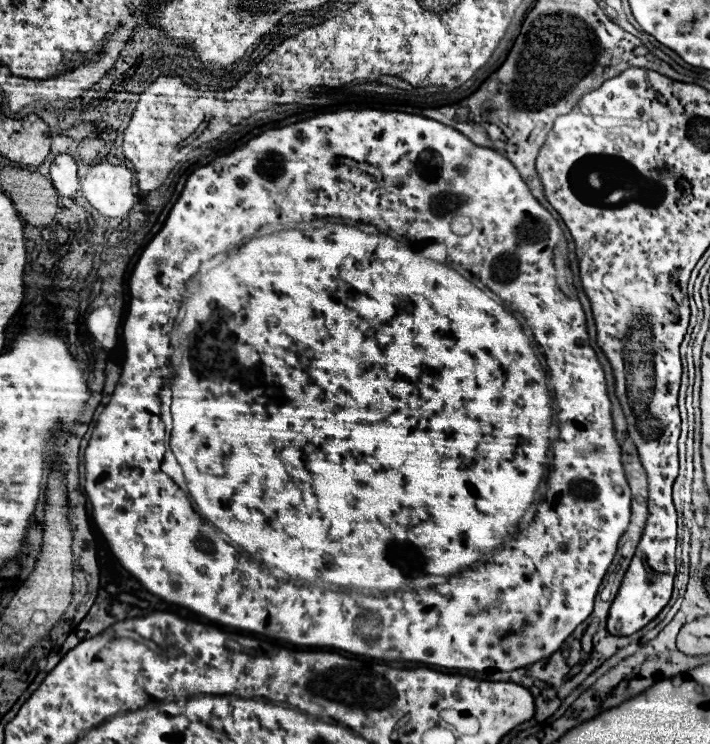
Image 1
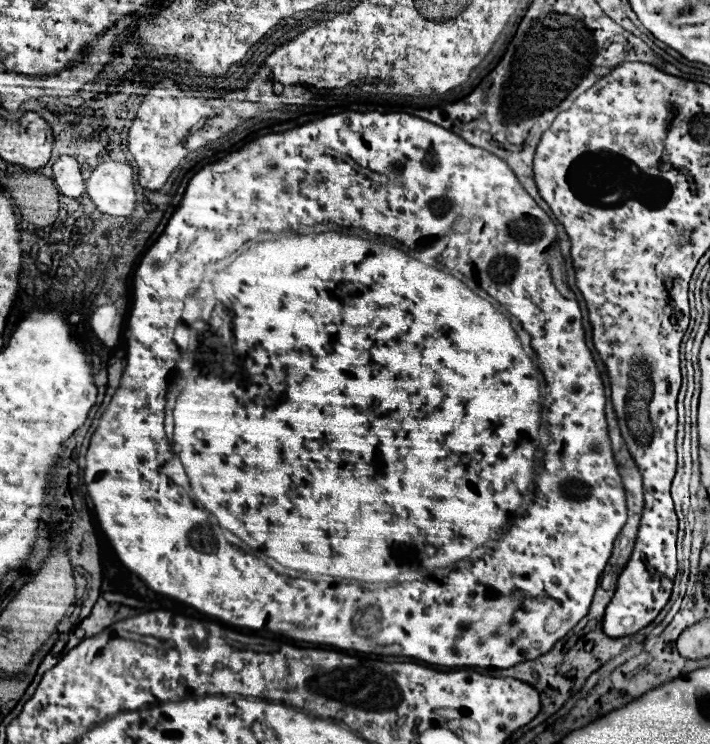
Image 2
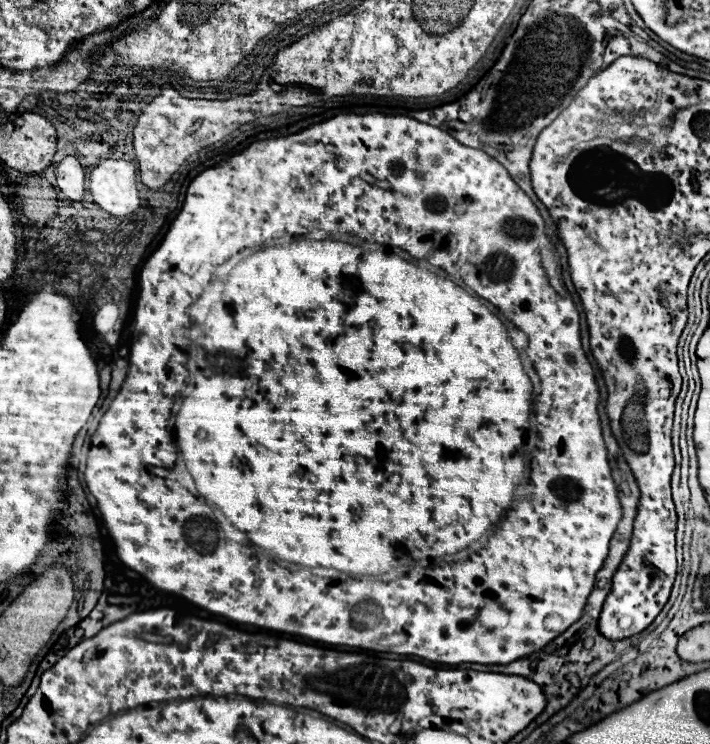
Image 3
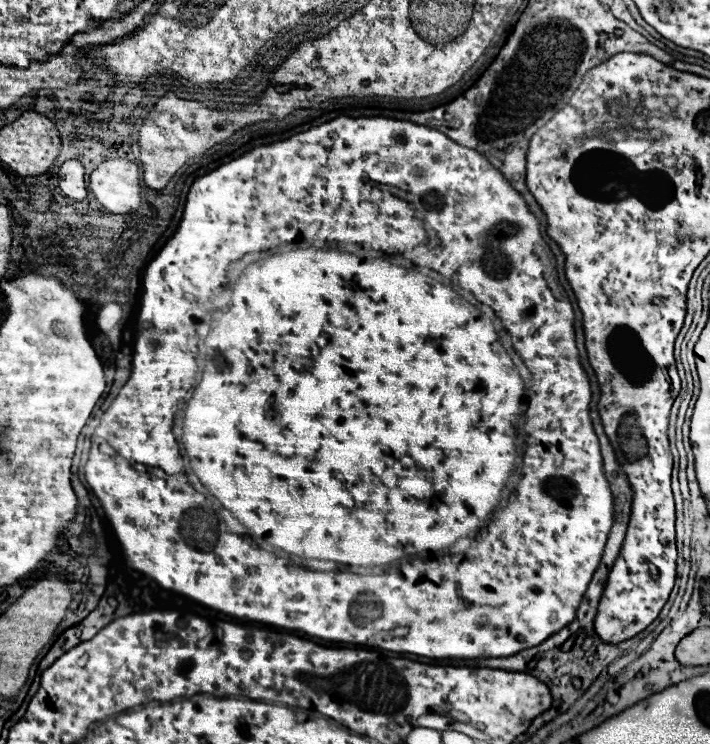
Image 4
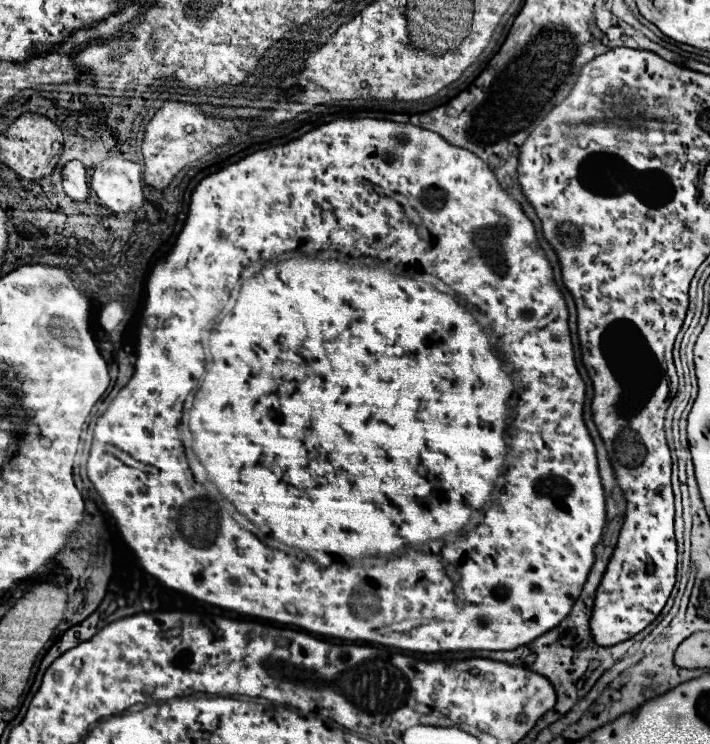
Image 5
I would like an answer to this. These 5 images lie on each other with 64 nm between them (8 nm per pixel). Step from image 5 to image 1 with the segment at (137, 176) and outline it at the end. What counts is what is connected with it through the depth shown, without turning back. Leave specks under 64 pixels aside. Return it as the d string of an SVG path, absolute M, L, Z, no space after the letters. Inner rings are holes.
M110 162L98 164L94 166L88 176L82 180L82 196L106 218L122 218L128 216L128 212L132 210L136 196L132 192L132 172L126 166L116 166Z

